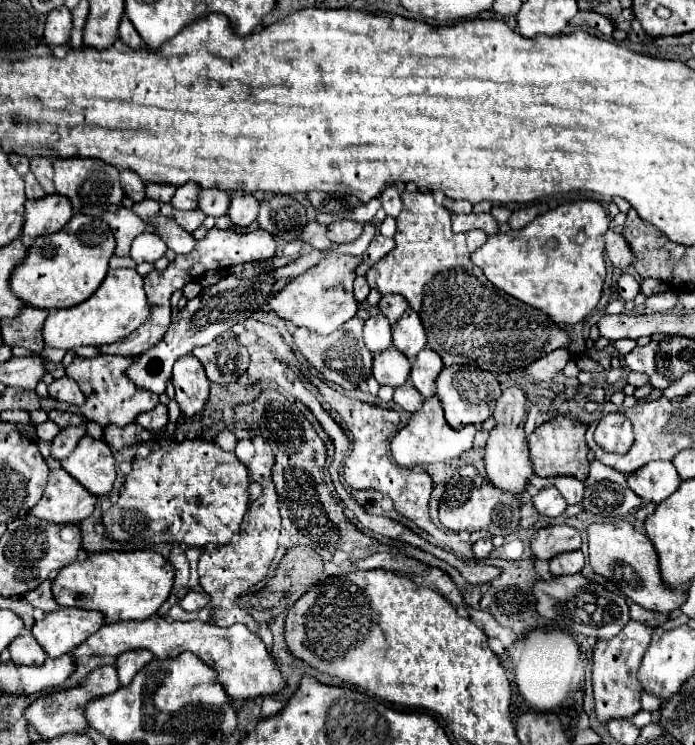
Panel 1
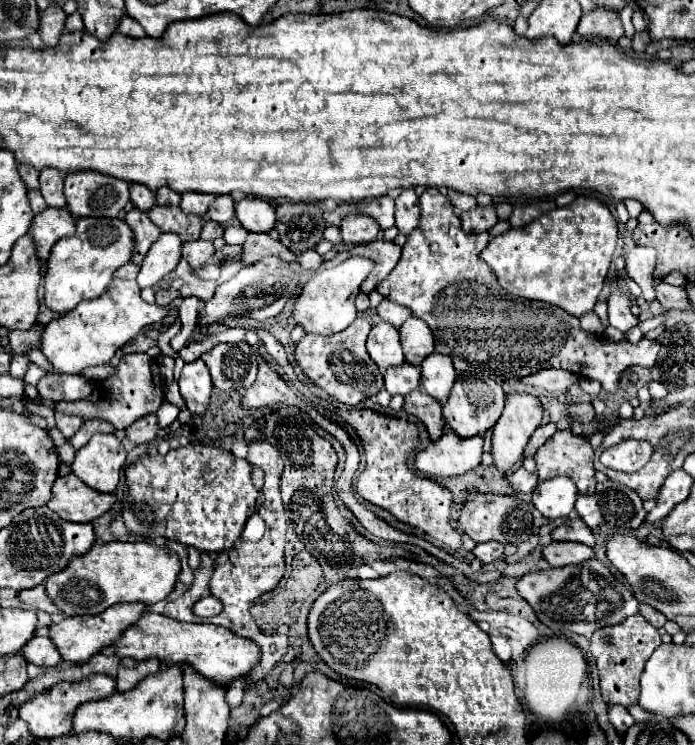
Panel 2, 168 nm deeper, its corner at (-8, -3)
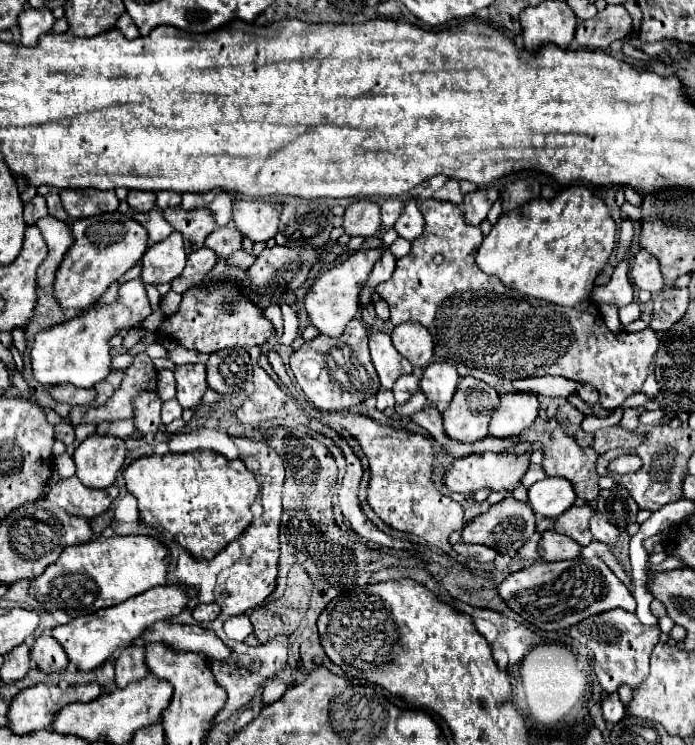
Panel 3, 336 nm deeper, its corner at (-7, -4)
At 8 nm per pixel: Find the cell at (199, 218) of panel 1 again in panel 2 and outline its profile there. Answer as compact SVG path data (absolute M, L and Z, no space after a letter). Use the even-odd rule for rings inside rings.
M208 218L206 224L202 226L202 234L200 234L200 238L202 238L202 240L214 240L214 238L222 236L222 232L224 232L224 226Z

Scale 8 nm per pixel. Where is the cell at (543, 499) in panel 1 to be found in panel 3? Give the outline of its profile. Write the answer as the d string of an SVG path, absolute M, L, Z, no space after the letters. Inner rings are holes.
M547 477L529 487L529 503L537 515L559 517L575 503L575 491L569 481L561 477Z

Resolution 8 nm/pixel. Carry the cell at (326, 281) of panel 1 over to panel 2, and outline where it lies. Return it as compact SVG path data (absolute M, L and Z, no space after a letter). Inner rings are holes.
M352 256L330 270L316 272L302 286L302 292L298 294L298 298L294 302L292 316L294 316L296 324L302 326L306 332L314 332L314 334L322 334L322 336L330 336L330 334L336 334L336 332L342 332L344 328L348 328L356 320L354 298L360 292L360 284L364 282L364 278L372 270L372 266L374 266L372 260Z

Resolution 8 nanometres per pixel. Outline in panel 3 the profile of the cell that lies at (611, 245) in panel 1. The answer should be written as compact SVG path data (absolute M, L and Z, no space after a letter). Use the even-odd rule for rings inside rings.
M641 249L633 257L629 277L637 289L645 289L651 293L661 293L661 289L665 289L663 275L659 271L659 261L651 253L647 253L645 249Z

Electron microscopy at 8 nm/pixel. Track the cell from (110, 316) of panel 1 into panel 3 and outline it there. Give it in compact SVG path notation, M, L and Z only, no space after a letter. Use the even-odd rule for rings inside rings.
M141 277L123 283L119 287L117 299L111 305L87 309L73 319L35 335L31 349L33 379L43 387L53 387L61 383L71 383L75 387L93 387L95 383L103 381L111 371L109 339L119 329L131 329L133 325L141 323L149 313L151 305Z

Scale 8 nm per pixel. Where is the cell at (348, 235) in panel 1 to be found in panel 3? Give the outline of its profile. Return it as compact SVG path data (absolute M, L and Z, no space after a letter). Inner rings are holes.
M361 199L361 201L353 201L345 209L343 229L347 235L369 237L379 227L381 227L381 217L379 217L379 205L377 203L369 201L369 199Z

